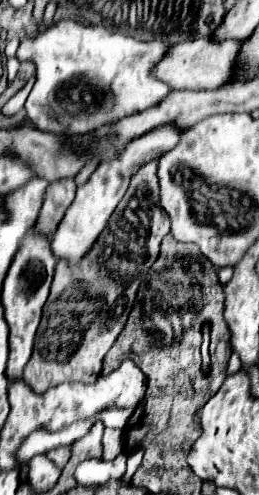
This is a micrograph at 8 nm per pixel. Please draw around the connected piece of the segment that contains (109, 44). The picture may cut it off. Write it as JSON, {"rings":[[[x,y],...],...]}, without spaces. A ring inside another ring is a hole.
{"rings":[[[60,20],[58,24],[42,30],[36,38],[22,40],[16,52],[20,62],[32,60],[36,64],[36,84],[26,100],[26,116],[34,122],[38,130],[44,132],[84,134],[96,130],[98,126],[106,126],[108,122],[126,118],[134,112],[142,112],[158,104],[158,100],[162,100],[170,92],[170,86],[150,76],[150,68],[166,54],[166,50],[168,44],[158,40],[140,42],[130,36],[116,34],[104,26],[80,24],[76,20]]]}

